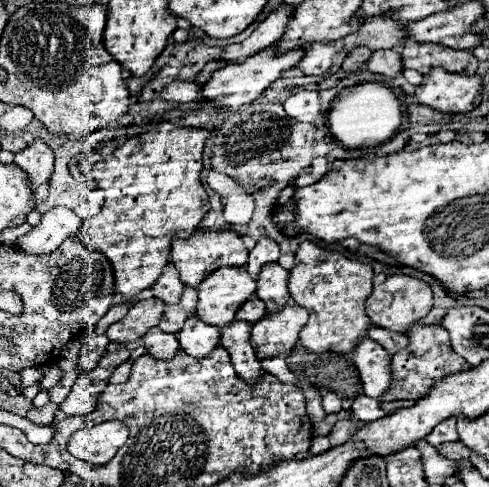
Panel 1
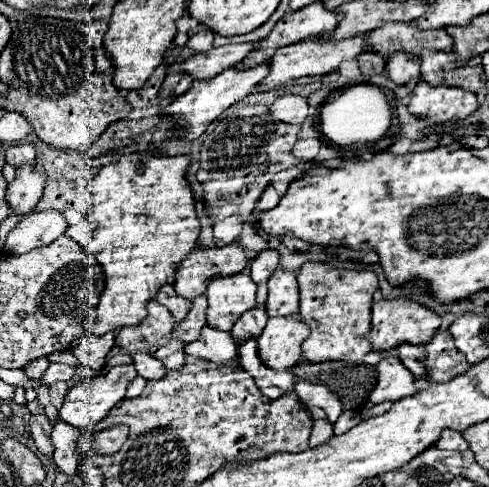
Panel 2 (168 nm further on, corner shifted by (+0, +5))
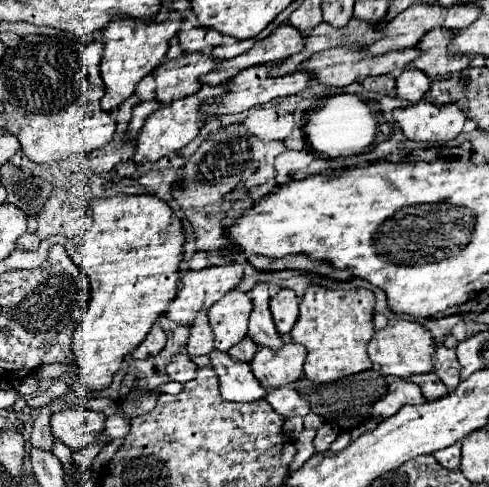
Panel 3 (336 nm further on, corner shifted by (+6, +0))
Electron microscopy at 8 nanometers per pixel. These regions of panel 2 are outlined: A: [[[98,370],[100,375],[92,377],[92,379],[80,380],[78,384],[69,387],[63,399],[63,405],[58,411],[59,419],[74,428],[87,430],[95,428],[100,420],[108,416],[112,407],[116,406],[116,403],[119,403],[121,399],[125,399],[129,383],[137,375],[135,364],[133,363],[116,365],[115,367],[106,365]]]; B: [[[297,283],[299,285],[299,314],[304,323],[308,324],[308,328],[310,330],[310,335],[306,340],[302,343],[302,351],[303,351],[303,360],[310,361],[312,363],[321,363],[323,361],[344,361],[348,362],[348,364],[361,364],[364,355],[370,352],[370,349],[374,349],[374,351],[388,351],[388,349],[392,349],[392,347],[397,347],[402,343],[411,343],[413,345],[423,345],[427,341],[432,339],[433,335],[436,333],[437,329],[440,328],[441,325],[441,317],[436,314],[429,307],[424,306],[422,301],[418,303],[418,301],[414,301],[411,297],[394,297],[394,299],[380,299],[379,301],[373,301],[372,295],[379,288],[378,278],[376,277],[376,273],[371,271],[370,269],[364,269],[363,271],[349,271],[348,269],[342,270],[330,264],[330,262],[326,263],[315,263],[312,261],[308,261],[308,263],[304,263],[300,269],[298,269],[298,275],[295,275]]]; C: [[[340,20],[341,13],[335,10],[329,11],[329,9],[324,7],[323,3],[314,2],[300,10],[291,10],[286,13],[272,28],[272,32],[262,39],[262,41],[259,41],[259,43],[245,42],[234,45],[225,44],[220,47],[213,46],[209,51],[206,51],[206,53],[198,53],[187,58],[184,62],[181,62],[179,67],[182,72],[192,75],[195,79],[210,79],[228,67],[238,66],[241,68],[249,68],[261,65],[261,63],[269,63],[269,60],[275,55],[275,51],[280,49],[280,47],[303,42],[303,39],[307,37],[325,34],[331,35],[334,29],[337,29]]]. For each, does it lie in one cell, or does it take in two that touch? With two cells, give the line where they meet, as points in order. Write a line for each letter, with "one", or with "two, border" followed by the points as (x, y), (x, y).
A: one
B: two, border (373, 301), (370, 308), (371, 326), (366, 335), (372, 348)
C: two, border (258, 43), (247, 54), (237, 65)

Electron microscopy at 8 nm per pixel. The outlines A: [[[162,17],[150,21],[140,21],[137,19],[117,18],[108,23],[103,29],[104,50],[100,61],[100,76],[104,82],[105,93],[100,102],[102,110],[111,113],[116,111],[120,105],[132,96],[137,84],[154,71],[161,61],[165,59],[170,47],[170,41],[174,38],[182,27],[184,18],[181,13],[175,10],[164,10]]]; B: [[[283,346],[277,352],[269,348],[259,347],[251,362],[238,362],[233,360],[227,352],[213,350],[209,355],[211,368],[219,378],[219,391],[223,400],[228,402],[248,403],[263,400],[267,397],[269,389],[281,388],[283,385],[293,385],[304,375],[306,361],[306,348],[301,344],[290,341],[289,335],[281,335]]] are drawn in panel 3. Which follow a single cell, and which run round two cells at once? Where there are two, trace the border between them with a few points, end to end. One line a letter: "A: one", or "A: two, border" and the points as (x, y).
A: one
B: two, border (249, 363), (248, 365), (253, 376), (266, 391)

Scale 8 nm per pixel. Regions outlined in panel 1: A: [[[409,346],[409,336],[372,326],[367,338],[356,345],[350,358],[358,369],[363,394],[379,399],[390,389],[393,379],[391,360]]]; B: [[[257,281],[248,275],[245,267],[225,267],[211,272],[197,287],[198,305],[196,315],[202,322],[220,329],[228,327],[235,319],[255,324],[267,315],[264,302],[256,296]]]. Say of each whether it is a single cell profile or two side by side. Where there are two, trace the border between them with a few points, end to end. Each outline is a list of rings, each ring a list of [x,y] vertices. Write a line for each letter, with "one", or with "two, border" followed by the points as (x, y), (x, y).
A: two, border (367, 337), (377, 341), (392, 355)
B: two, border (255, 295), (235, 313), (235, 318)

